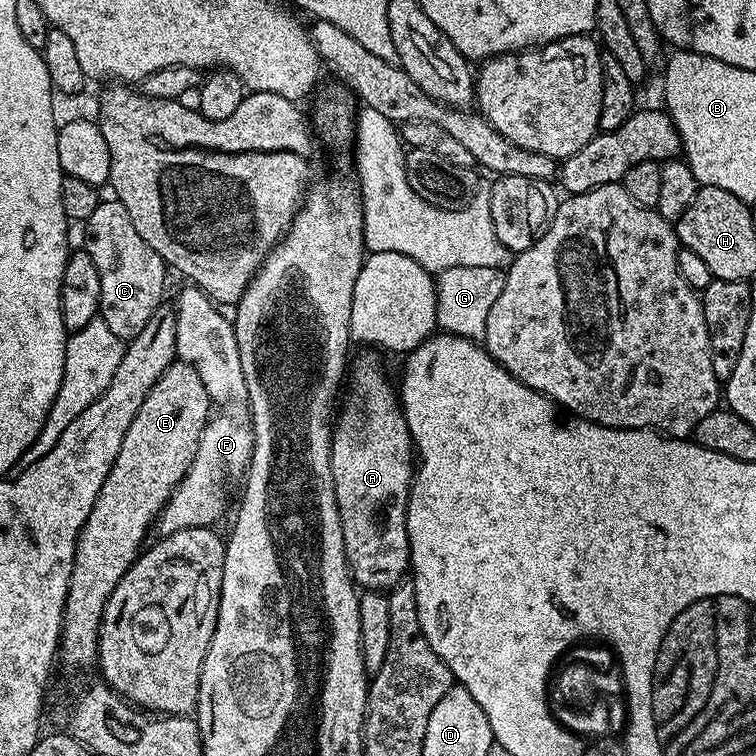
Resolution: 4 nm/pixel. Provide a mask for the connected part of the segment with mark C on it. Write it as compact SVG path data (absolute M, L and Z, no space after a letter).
M115 198L101 199L100 204L90 214L83 225L83 247L94 258L98 274L102 278L102 298L100 299L99 319L110 326L113 334L118 334L122 341L133 340L142 334L146 322L154 318L156 311L165 303L164 300L164 259L134 230L126 206Z

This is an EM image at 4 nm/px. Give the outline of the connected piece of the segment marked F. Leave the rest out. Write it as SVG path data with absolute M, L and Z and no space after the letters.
M224 410L221 416L213 415L208 425L202 430L202 438L198 442L198 454L194 454L194 462L182 478L182 482L168 499L164 509L156 518L155 531L161 537L174 534L183 528L207 528L215 525L215 520L224 512L228 500L224 497L228 480L235 476L243 477L252 460L252 422L247 415L236 410Z

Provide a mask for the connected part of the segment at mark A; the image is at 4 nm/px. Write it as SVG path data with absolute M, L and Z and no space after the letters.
M364 350L356 361L351 361L350 376L352 372L352 389L348 392L348 401L344 404L344 409L340 412L340 417L335 417L332 428L332 477L334 478L334 494L338 502L338 514L342 522L342 538L344 539L344 549L348 559L348 568L352 572L352 578L357 585L364 590L391 590L405 579L410 568L410 557L408 555L408 527L406 518L408 517L408 489L412 487L414 479L414 445L412 436L408 432L408 423L404 417L403 407L398 399L394 384L384 377L384 368L380 365L380 360L375 351Z

